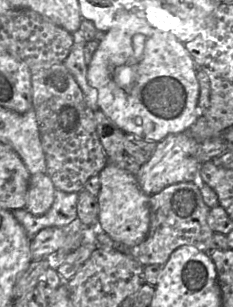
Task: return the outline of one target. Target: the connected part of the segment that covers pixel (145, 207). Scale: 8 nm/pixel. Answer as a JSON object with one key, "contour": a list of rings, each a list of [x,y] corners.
{"contour":[[[108,163],[99,176],[101,180],[98,196],[99,229],[113,240],[126,246],[136,246],[142,243],[150,228],[150,196],[141,190],[135,175],[115,164]]]}

